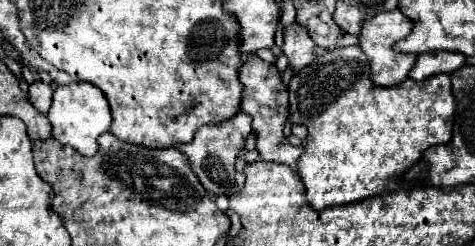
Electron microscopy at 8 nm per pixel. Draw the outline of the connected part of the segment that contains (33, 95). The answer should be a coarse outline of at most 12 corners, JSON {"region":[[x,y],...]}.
{"region":[[32,82],[30,100],[42,114],[52,102],[52,88]]}

